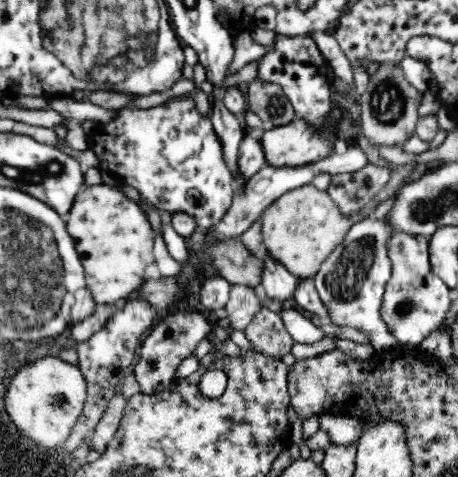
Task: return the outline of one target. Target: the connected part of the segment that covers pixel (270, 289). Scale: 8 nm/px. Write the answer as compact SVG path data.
M266 249L255 253L256 256L264 261L264 271L261 274L261 283L269 297L279 299L281 302L293 299L293 295L299 280L294 274L290 273L284 265L278 264Z

